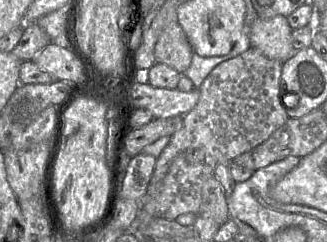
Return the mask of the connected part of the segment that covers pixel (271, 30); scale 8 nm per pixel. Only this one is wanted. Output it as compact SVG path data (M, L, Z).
M285 16L267 19L258 17L251 28L251 47L270 59L285 63L297 52L292 45L292 32Z

